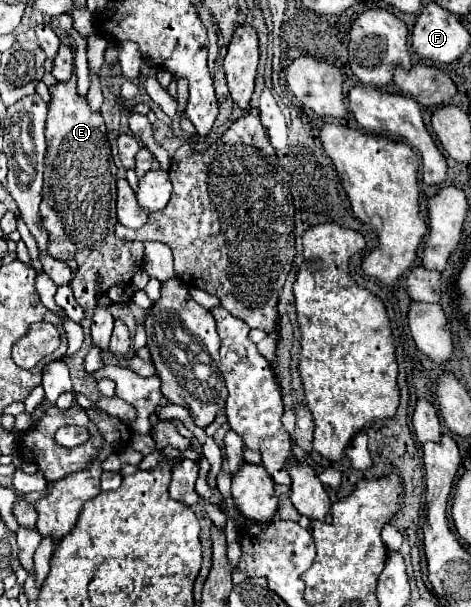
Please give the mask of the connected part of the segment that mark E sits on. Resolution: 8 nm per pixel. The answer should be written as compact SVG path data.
M76 75L68 83L58 83L50 89L52 101L48 105L46 119L46 167L44 167L44 195L40 203L42 223L48 231L48 253L60 261L76 261L78 271L74 281L70 283L76 301L84 311L96 307L96 295L100 291L108 291L114 285L130 285L136 271L142 269L144 243L140 241L124 241L114 235L114 227L118 223L116 217L116 165L110 153L110 145L106 139L106 125L100 113L92 113L88 107L88 99L80 97L76 91Z

